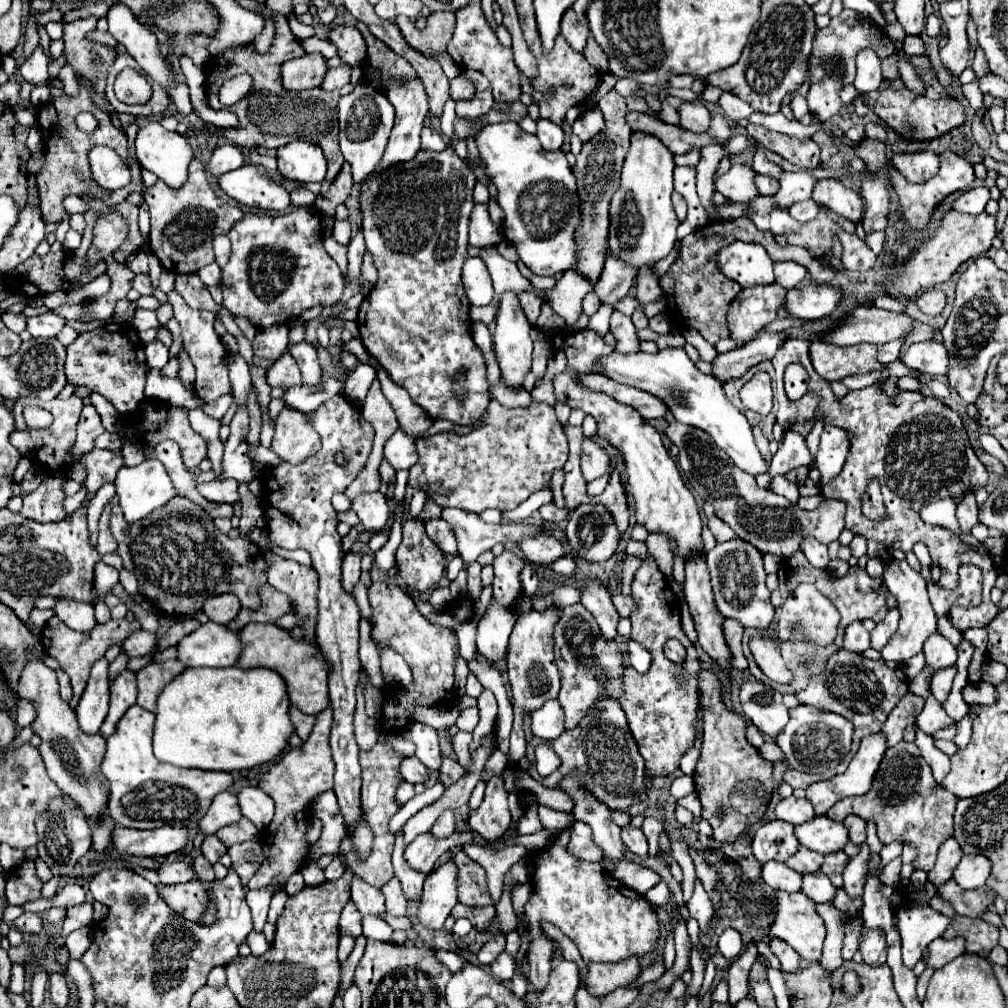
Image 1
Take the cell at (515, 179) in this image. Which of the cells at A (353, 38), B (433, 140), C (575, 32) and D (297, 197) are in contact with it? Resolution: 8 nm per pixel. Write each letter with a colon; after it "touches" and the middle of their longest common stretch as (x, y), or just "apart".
A: apart
B: apart
C: apart
D: apart

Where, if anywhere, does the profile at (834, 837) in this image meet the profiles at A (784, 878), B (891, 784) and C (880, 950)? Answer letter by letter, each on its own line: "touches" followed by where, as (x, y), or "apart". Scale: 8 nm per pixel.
A: apart
B: touches (833, 819)
C: apart

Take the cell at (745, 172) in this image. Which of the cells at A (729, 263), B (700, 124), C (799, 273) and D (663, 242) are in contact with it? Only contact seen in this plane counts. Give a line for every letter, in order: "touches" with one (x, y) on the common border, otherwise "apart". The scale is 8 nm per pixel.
A: apart
B: apart
C: apart
D: apart

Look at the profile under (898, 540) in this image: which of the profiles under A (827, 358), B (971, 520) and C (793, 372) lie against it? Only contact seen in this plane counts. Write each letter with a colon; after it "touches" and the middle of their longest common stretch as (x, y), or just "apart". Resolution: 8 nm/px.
A: touches (813, 366)
B: touches (964, 493)
C: touches (807, 381)

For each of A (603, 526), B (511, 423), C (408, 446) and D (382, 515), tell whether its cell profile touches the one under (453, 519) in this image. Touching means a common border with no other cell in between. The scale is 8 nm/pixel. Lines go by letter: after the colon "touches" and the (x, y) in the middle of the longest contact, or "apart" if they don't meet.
A: touches (567, 538)
B: touches (461, 509)
C: apart
D: apart

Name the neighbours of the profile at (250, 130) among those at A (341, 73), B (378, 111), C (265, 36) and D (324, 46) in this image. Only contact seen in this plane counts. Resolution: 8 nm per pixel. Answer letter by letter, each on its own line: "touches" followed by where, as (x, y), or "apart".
A: touches (334, 89)
B: touches (338, 123)
C: touches (271, 38)
D: touches (303, 47)

